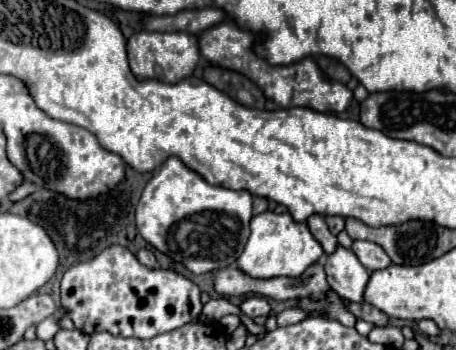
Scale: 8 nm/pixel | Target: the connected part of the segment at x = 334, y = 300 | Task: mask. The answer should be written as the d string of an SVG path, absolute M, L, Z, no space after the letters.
M330 291L324 301L302 301L302 307L306 311L326 311L328 313L326 317L338 319L342 325L348 325L348 327L356 325L356 317L344 309L342 299L334 291Z

